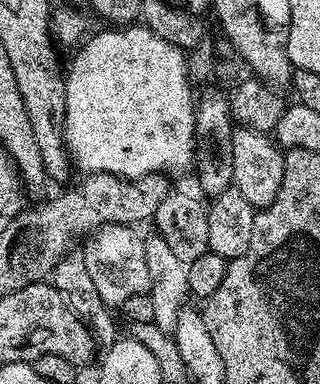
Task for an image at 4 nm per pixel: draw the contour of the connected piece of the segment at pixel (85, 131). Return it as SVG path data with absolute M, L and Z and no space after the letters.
M145 24L100 29L104 30L93 38L83 39L64 79L64 144L71 161L75 165L77 162L84 172L114 173L125 180L143 174L174 176L179 170L191 171L198 147L194 98L188 95L190 66L187 61L184 63L185 51L167 43Z

